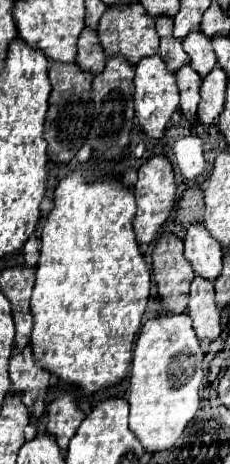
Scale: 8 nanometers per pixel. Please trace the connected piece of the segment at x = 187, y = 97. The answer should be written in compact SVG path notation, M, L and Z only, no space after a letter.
M183 65L183 69L177 71L177 87L181 95L181 113L187 121L193 123L197 119L201 79L197 77L197 73L193 73L191 65Z

